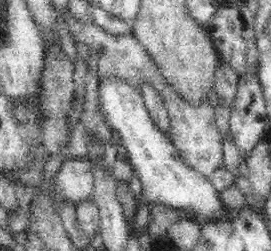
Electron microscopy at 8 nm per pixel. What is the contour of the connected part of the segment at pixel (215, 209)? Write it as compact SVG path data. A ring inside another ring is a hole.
M101 69L97 74L97 95L102 113L114 131L119 132L122 145L128 150L131 162L135 165L146 201L159 202L176 209L188 208L202 221L217 217L225 211L217 191L209 180L187 168L176 155L175 147L169 142L166 133L153 122L135 84L116 73L106 73Z

